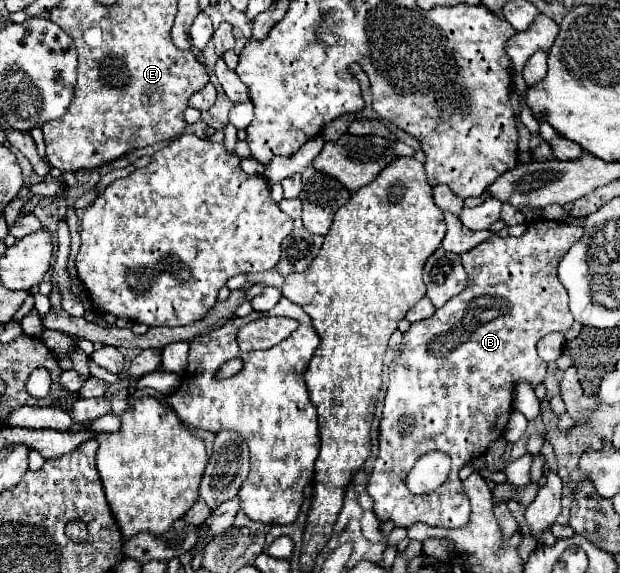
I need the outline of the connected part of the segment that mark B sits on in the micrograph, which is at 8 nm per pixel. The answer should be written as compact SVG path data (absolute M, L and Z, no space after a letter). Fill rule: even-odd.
M540 219L540 221L532 221L526 229L526 233L522 237L500 237L500 235L492 235L488 241L476 245L474 249L466 251L464 255L460 255L462 263L468 263L468 285L466 289L456 295L454 299L450 299L444 307L440 307L430 319L424 319L420 323L414 323L410 327L408 333L404 333L404 341L402 341L402 349L400 349L400 355L398 359L392 363L390 367L390 379L388 379L388 391L386 391L386 399L384 399L384 413L382 413L382 421L380 421L380 449L378 449L378 457L376 457L376 463L374 463L374 471L370 475L370 481L368 481L368 493L370 497L374 499L374 513L380 521L394 521L394 525L398 527L410 527L412 523L426 523L426 525L432 525L432 527L446 527L446 529L456 529L456 527L462 527L466 521L468 521L468 515L470 515L470 507L468 507L468 497L464 495L464 487L462 487L462 481L458 479L458 471L462 465L470 463L472 459L478 459L480 455L484 455L490 447L492 441L500 439L500 435L504 433L506 429L506 423L510 419L510 413L512 413L512 401L514 401L514 389L516 389L516 383L522 379L522 381L530 381L532 387L542 383L548 375L548 365L536 355L536 343L540 339L540 335L546 335L546 333L552 333L552 331L560 331L560 333L566 333L568 327L572 325L572 313L568 309L568 293L564 291L560 279L558 279L558 263L560 259L564 257L564 253L582 237L582 231L584 227L582 225L576 225L576 223L564 223L564 221L548 221L548 219ZM430 451L444 451L444 453L450 453L450 459L452 459L452 471L446 479L446 483L436 489L436 493L428 493L424 497L416 497L412 495L408 489L406 489L406 475L408 471L412 469L412 465L424 455L424 453L430 453Z

